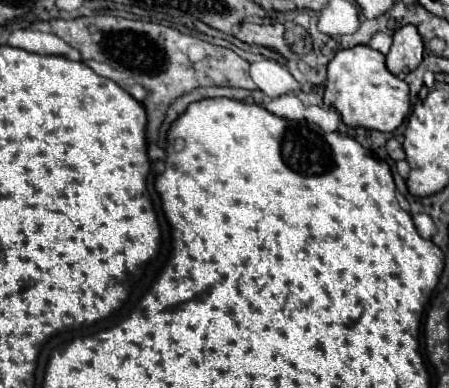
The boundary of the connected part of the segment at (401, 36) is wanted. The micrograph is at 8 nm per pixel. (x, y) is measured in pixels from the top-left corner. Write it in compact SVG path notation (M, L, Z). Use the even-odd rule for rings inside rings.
M405 25L393 33L393 45L387 53L387 69L393 75L413 71L424 57L424 43L415 25Z

